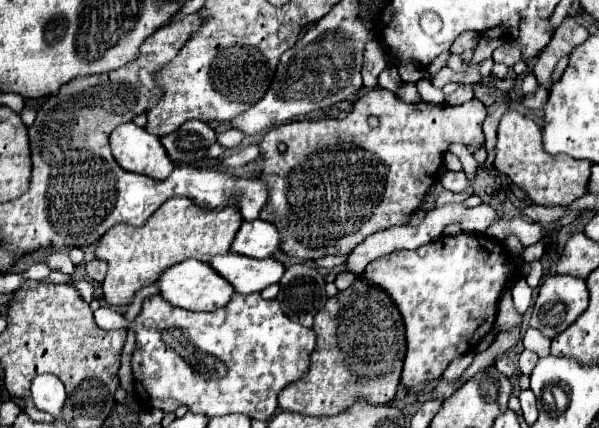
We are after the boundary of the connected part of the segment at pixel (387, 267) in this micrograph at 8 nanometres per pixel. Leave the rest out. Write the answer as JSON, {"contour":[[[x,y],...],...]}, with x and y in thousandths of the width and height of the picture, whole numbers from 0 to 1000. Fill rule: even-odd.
{"contour":[[[770,544],[760,554],[736,549],[733,558],[710,568],[689,586],[656,586],[616,614],[616,624],[606,638],[609,652],[649,680],[653,699],[663,708],[676,750],[679,829],[669,876],[673,900],[689,904],[699,895],[733,890],[740,867],[760,834],[786,820],[823,769],[830,741],[830,708],[840,685],[840,671],[846,671],[850,652],[856,652],[860,643],[860,614],[846,596],[846,586],[843,596],[840,586],[843,577],[833,563],[823,563],[806,544],[796,549]]]}

